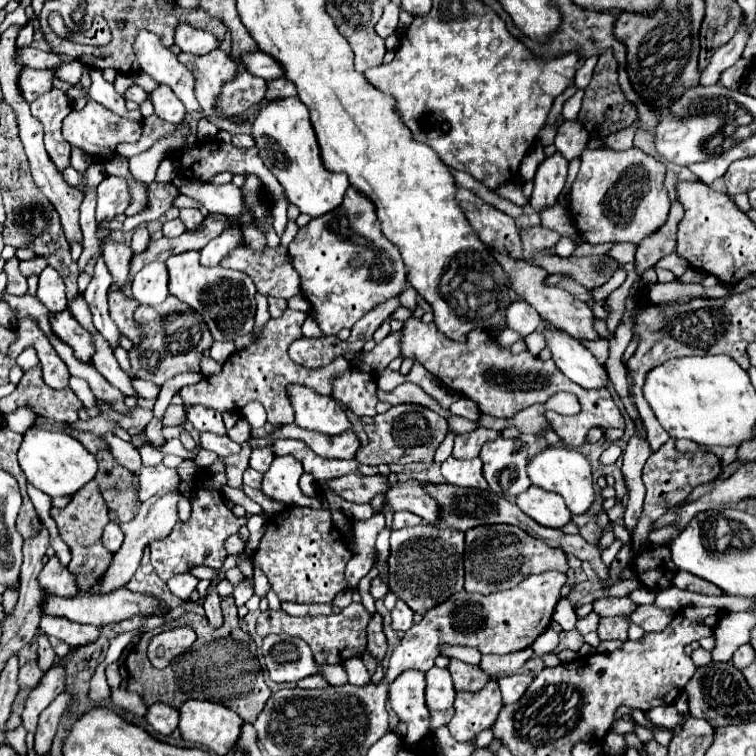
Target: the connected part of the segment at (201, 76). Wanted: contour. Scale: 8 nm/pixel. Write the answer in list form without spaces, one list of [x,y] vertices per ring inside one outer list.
[[[220,49],[198,57],[180,53],[178,61],[184,63],[196,77],[196,99],[200,101],[206,117],[224,117],[216,111],[216,101],[220,99],[220,91],[224,83],[232,81],[238,75],[236,63]]]

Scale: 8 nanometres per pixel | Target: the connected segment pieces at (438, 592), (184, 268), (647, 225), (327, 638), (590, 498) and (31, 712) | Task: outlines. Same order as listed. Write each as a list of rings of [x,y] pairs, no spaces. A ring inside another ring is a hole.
[[[416,525],[390,535],[390,589],[414,611],[426,613],[452,593],[464,589],[464,533],[434,525]]]
[[[198,251],[174,255],[166,261],[166,265],[170,271],[170,293],[202,315],[214,341],[236,341],[238,337],[252,333],[256,315],[256,287],[248,275],[234,269],[224,269],[220,265],[204,267],[200,265]]]
[[[632,147],[628,151],[586,149],[582,167],[572,185],[570,213],[588,243],[634,243],[636,247],[656,233],[668,219],[670,199],[664,187],[666,165]]]
[[[350,603],[338,615],[332,613],[326,617],[292,617],[284,611],[268,609],[258,617],[256,631],[260,637],[266,637],[270,633],[286,633],[304,639],[310,645],[318,667],[324,667],[324,665],[344,663],[352,657],[362,657],[362,653],[366,651],[366,625],[370,623],[370,619],[372,613],[366,611],[362,603]]]
[[[556,447],[556,449],[546,449],[540,455],[536,455],[528,463],[528,475],[530,481],[546,491],[554,491],[564,497],[568,509],[574,515],[584,515],[592,503],[594,503],[594,485],[592,485],[592,469],[586,457],[576,451],[576,449],[566,449],[566,447]]]
[[[52,667],[50,671],[44,673],[40,685],[30,693],[26,699],[24,707],[24,727],[26,731],[34,733],[38,715],[64,691],[64,669],[62,667]]]

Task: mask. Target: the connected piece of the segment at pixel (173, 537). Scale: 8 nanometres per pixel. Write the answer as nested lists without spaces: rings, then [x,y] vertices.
[[[196,491],[194,503],[192,503],[192,517],[188,523],[178,521],[172,533],[166,539],[154,541],[150,545],[152,551],[152,567],[158,573],[162,581],[168,581],[170,577],[190,571],[196,565],[206,565],[212,569],[220,569],[224,559],[228,557],[228,551],[224,549],[224,541],[238,533],[238,529],[246,525],[246,517],[236,517],[226,505],[224,497],[214,491]]]

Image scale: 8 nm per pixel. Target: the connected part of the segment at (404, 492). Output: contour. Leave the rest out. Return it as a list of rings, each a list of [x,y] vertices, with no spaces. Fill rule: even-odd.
[[[416,481],[398,483],[388,491],[388,505],[384,511],[412,511],[424,519],[424,523],[434,523],[440,519],[440,503],[432,499]]]

